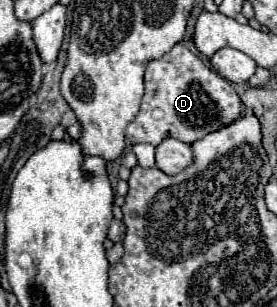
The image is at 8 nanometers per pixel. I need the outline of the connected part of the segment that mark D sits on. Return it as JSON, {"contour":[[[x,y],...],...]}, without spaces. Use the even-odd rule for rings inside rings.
{"contour":[[[182,43],[174,45],[164,57],[148,63],[144,87],[146,93],[142,97],[140,111],[126,129],[132,143],[150,143],[156,147],[166,137],[194,143],[242,115],[242,101],[230,81],[206,67],[202,59]]]}

